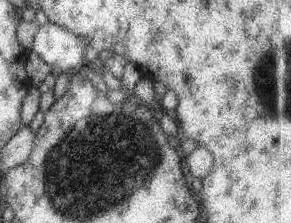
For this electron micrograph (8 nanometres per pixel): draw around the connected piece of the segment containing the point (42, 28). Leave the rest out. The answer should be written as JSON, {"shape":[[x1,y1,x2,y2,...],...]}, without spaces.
{"shape":[[48,23,39,25,35,34,32,49,47,63,50,64,56,73,72,74,78,72,88,62,85,60,86,40,75,36,73,32,61,28,58,24]]}

